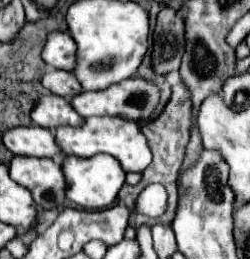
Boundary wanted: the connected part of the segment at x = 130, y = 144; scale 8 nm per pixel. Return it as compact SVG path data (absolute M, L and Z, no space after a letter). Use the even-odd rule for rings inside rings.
M90 117L82 127L58 127L56 143L62 147L66 155L78 157L92 157L98 153L114 155L122 163L124 171L144 171L152 161L152 151L140 125L136 121L128 121L122 117Z

